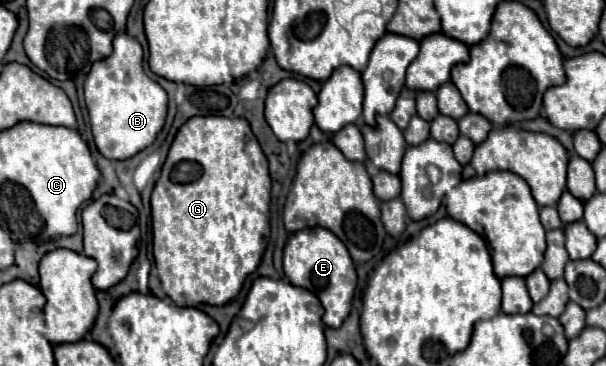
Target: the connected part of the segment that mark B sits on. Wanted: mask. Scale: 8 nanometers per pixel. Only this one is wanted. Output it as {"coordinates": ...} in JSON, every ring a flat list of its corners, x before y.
{"coordinates":[[118,33,114,37,114,51,110,57,92,63,84,83,84,97,94,143,106,159,128,159,136,155,156,139,166,121,166,91,144,73,142,47,128,33]]}

